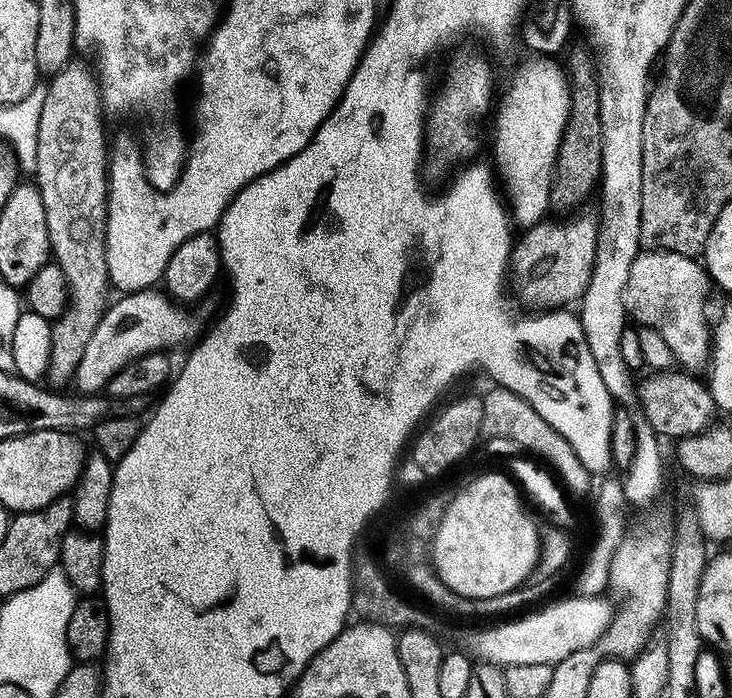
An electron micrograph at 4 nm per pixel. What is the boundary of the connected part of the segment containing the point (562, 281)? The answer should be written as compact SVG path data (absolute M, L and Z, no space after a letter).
M577 210L567 218L551 220L545 218L539 224L531 225L519 233L512 245L510 261L510 288L516 291L515 299L521 305L529 304L532 310L560 310L565 306L575 305L583 300L586 286L590 286L590 278L594 274L594 258L598 250L598 232L600 217L595 211Z

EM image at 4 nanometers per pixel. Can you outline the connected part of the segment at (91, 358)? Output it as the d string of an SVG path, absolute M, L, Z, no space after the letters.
M145 290L142 292L129 292L127 294L121 295L119 297L121 300L113 299L109 303L108 307L104 309L104 316L98 322L98 326L94 326L94 334L90 334L90 342L86 342L86 350L82 350L82 358L78 362L76 371L74 373L74 384L77 384L79 391L84 394L96 394L101 390L107 389L108 381L111 380L112 376L116 375L118 372L122 371L131 360L137 360L143 356L148 356L152 352L158 352L161 354L167 353L169 350L167 348L180 348L183 344L191 345L193 341L197 339L198 331L196 332L196 320L187 312L187 307L181 306L177 301L169 298L163 291L160 290Z

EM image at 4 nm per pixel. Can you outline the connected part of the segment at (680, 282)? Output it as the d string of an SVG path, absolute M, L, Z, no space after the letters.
M644 250L634 258L634 266L630 266L630 278L626 278L626 290L624 291L624 311L629 317L637 321L637 325L646 328L656 328L662 338L666 338L666 346L670 346L673 357L680 360L685 369L696 370L710 356L710 324L704 321L704 304L700 301L700 295L704 287L709 287L708 273L699 259L673 252L659 250Z

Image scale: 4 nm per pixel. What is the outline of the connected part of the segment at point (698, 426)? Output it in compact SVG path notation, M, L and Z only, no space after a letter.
M656 370L638 384L638 408L644 411L643 419L661 437L698 436L713 423L713 400L706 394L703 383L687 371Z

